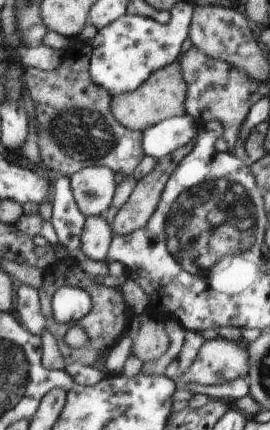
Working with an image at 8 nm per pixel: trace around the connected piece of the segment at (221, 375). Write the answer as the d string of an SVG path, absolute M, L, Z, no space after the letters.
M245 332L238 341L221 336L205 340L193 363L175 379L178 389L191 384L225 384L249 372L249 344L254 334Z

